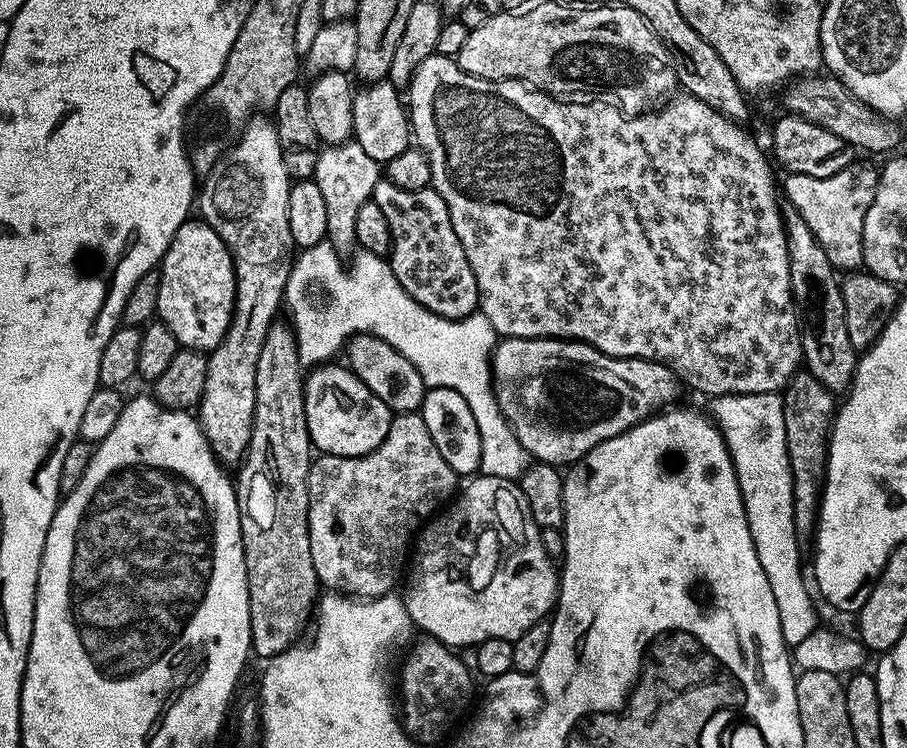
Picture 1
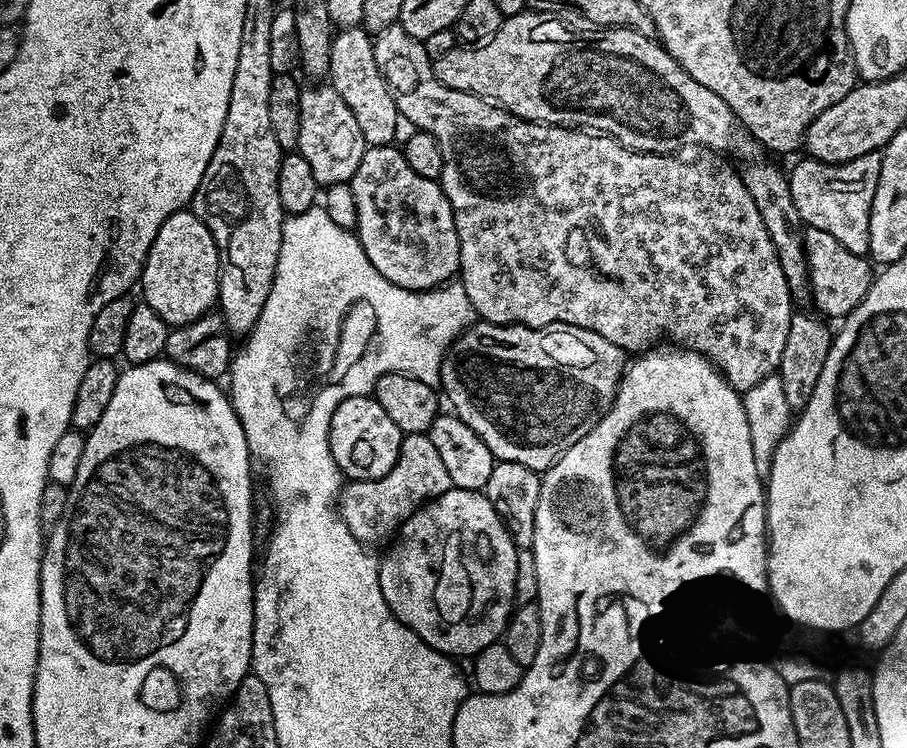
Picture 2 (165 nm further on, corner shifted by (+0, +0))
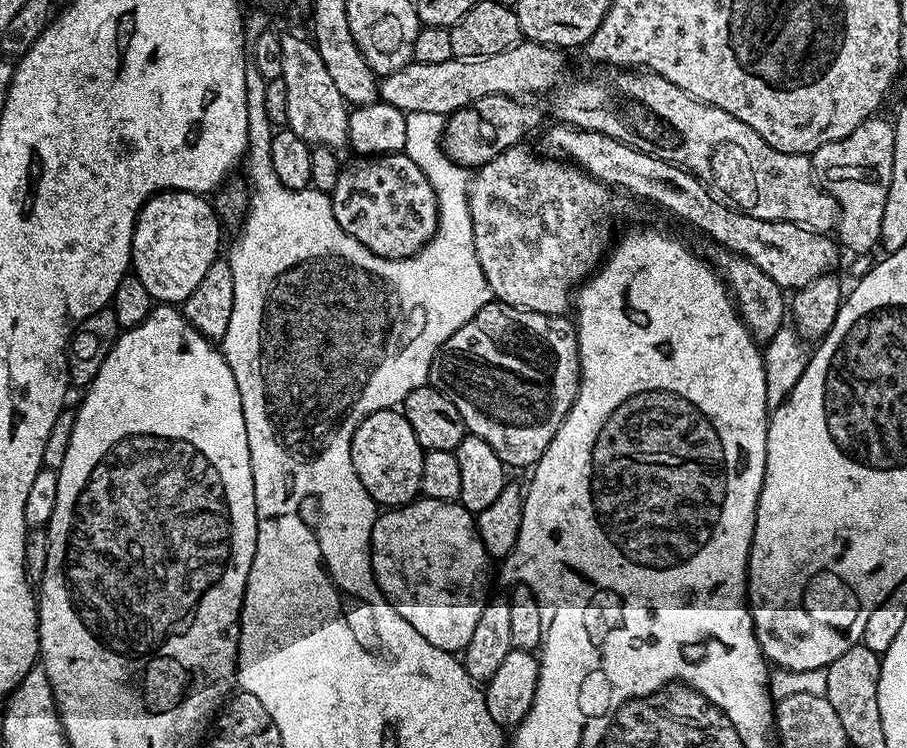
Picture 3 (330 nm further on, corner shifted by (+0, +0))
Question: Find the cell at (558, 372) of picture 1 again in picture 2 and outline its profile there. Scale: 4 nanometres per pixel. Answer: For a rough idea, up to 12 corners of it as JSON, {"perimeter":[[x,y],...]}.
{"perimeter":[[476,322],[439,387],[496,460],[543,473],[611,410],[624,349]]}

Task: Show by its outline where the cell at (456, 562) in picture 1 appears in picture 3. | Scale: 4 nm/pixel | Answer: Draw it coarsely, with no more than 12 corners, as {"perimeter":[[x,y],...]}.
{"perimeter":[[381,511],[372,569],[394,610],[460,654],[490,596],[475,515]]}

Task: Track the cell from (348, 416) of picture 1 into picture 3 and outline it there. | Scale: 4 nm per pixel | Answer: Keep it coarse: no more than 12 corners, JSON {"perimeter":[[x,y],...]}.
{"perimeter":[[383,408],[350,442],[377,505],[421,495],[423,446],[403,411]]}

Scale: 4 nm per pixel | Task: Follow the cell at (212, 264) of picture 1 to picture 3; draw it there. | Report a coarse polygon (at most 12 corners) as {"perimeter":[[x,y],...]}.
{"perimeter":[[160,192],[136,215],[131,271],[183,305],[221,255],[199,192]]}

